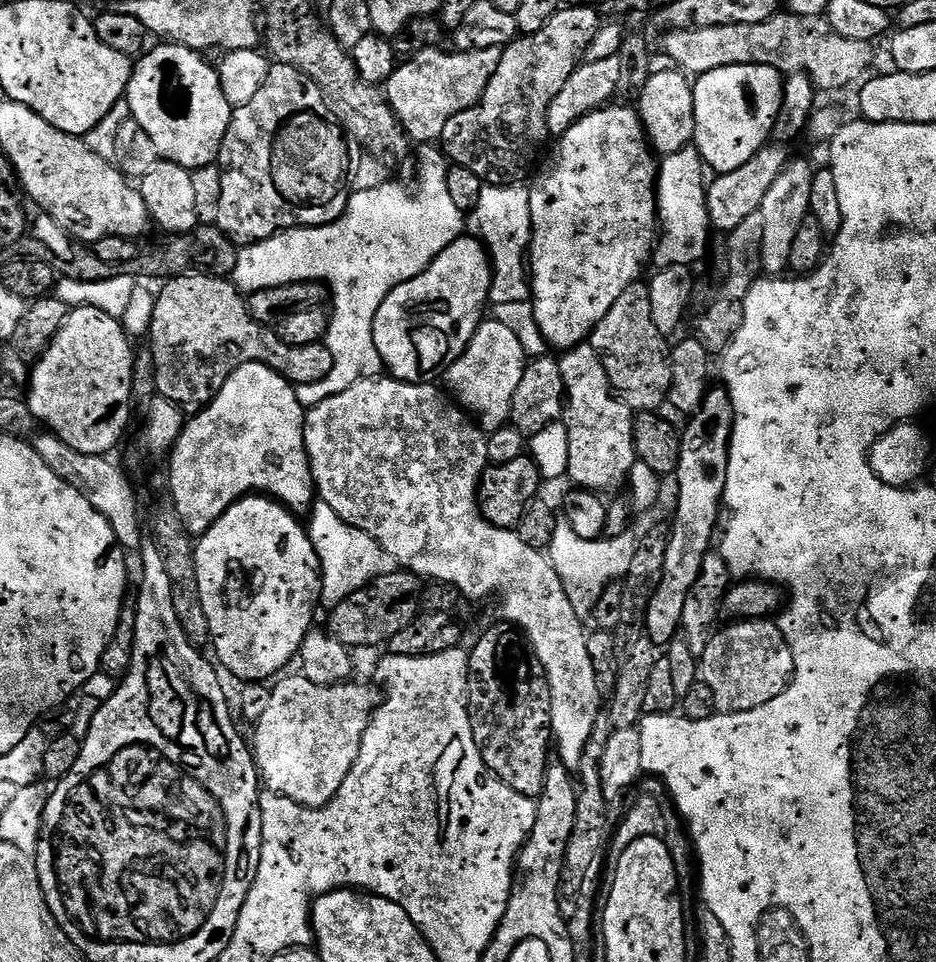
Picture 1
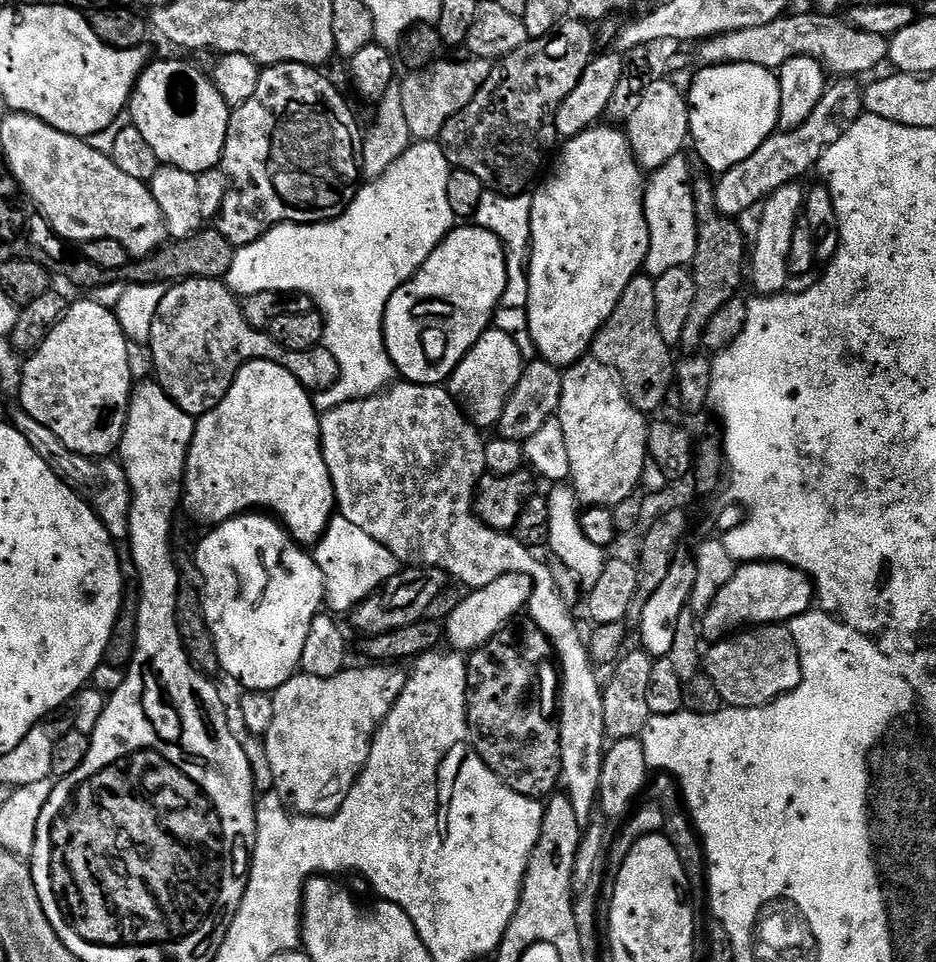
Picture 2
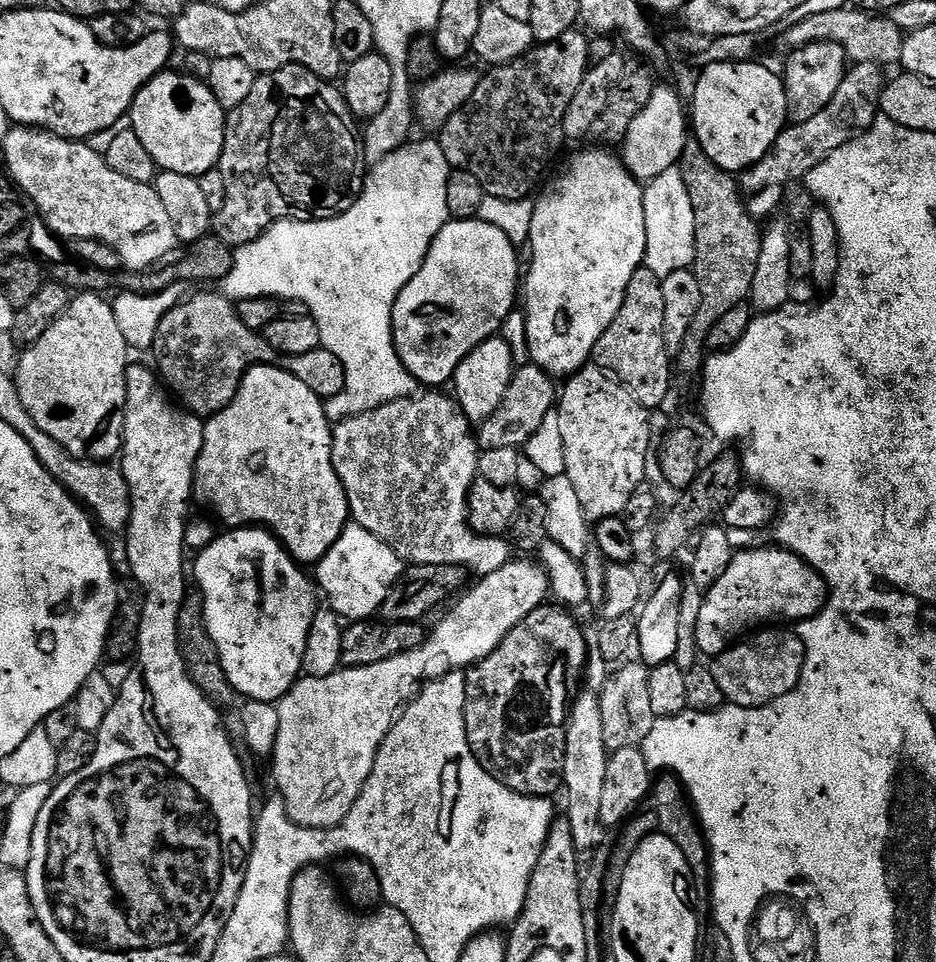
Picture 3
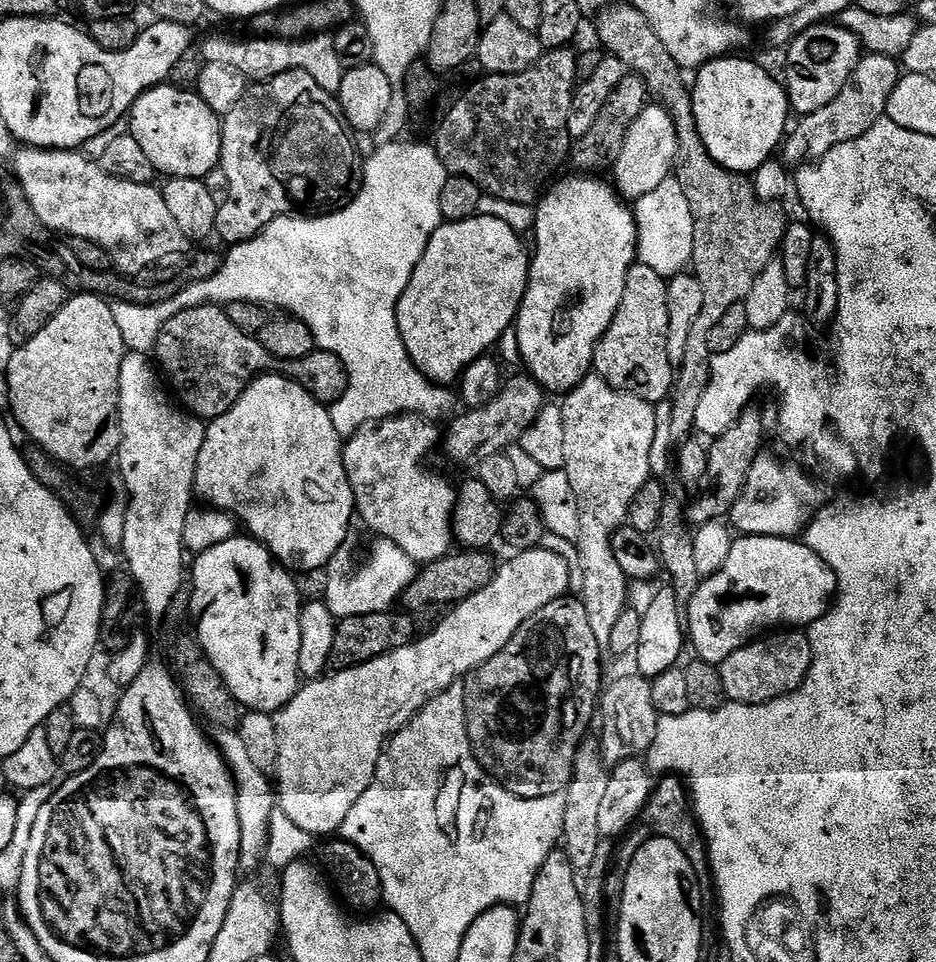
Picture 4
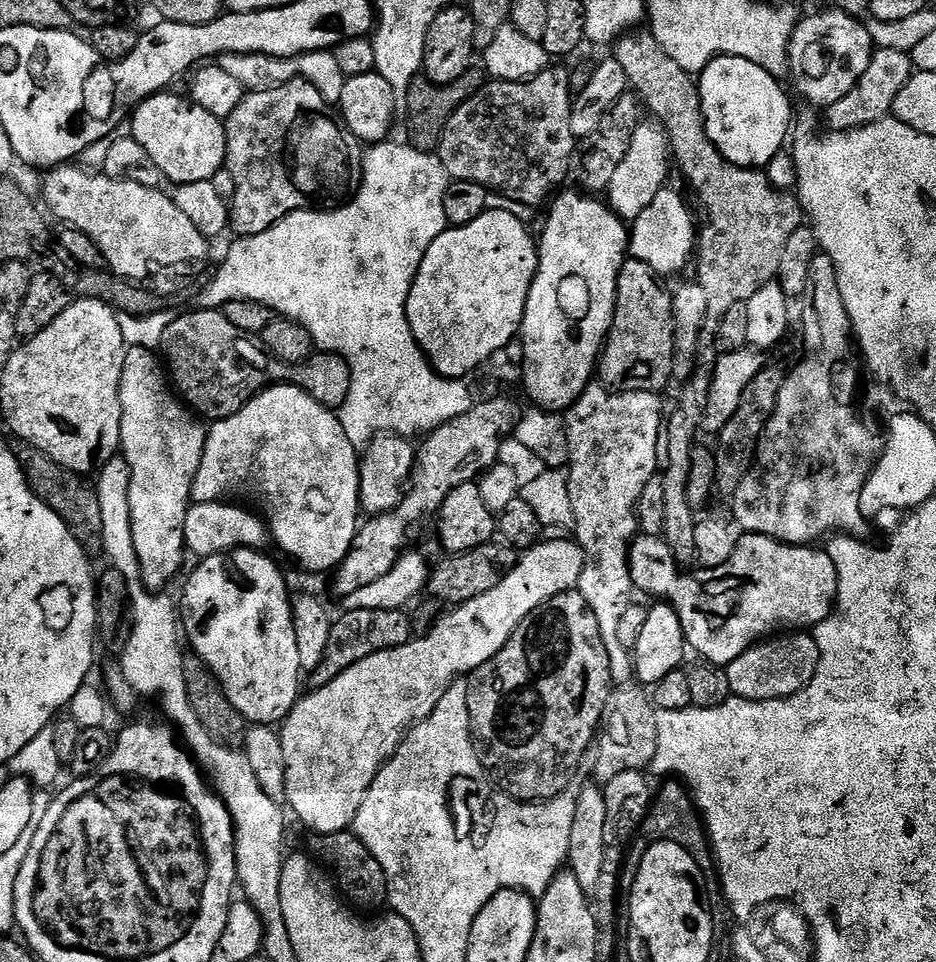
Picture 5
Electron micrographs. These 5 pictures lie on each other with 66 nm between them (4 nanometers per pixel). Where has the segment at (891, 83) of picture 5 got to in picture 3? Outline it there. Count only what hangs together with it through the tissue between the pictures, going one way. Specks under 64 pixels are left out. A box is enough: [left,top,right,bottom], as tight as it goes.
[738,64,886,194]

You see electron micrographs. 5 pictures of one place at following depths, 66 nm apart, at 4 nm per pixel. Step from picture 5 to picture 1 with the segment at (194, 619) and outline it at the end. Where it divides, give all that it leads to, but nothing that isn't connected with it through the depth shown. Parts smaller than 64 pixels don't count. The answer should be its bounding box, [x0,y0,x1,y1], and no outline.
[195,494,320,682]

